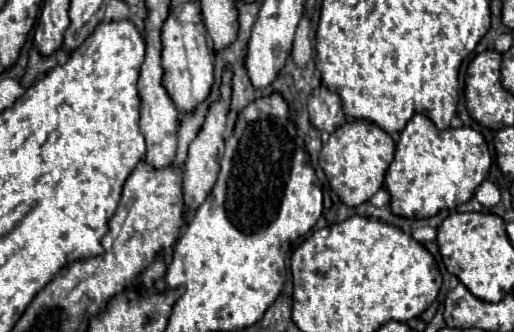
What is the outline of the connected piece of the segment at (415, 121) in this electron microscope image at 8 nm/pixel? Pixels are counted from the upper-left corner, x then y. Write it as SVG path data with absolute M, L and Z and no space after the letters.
M414 114L408 120L406 128L400 132L400 138L396 142L396 156L386 172L386 188L392 196L390 200L392 212L406 218L430 218L440 210L452 210L474 196L474 190L486 178L490 164L492 164L492 158L490 158L486 140L480 132L466 126L438 130L428 116Z

